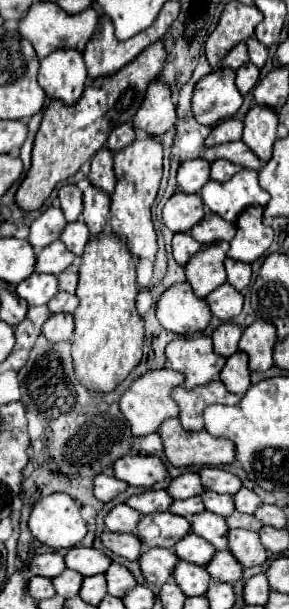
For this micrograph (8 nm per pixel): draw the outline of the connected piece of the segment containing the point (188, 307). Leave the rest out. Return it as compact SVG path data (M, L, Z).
M176 283L160 297L156 317L164 329L188 337L202 333L208 327L212 313L204 299L194 295L188 283Z

